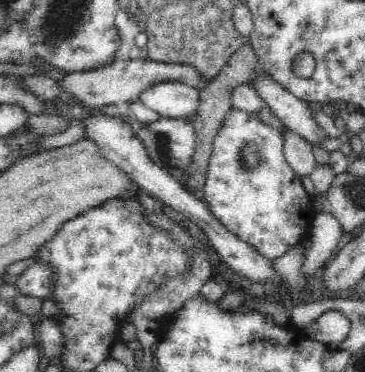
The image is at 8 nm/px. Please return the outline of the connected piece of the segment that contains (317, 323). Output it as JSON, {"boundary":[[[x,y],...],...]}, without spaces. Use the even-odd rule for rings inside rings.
{"boundary":[[[331,310],[320,315],[302,329],[310,341],[325,345],[328,349],[340,349],[349,334],[349,319],[338,310]]]}

